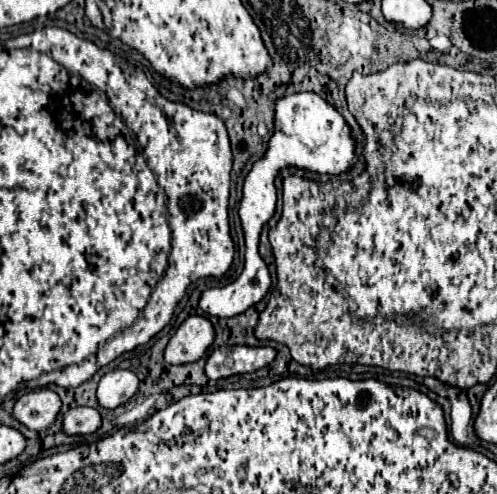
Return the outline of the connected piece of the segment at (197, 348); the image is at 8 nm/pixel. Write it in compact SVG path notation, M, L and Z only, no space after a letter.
M198 315L188 317L186 321L182 321L182 325L176 329L172 339L168 341L164 349L164 359L170 365L192 363L206 353L212 341L214 341L212 323Z

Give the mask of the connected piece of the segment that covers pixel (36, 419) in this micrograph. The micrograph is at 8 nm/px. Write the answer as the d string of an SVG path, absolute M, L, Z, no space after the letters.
M50 389L28 391L14 403L14 419L34 431L48 429L60 413L60 399Z

